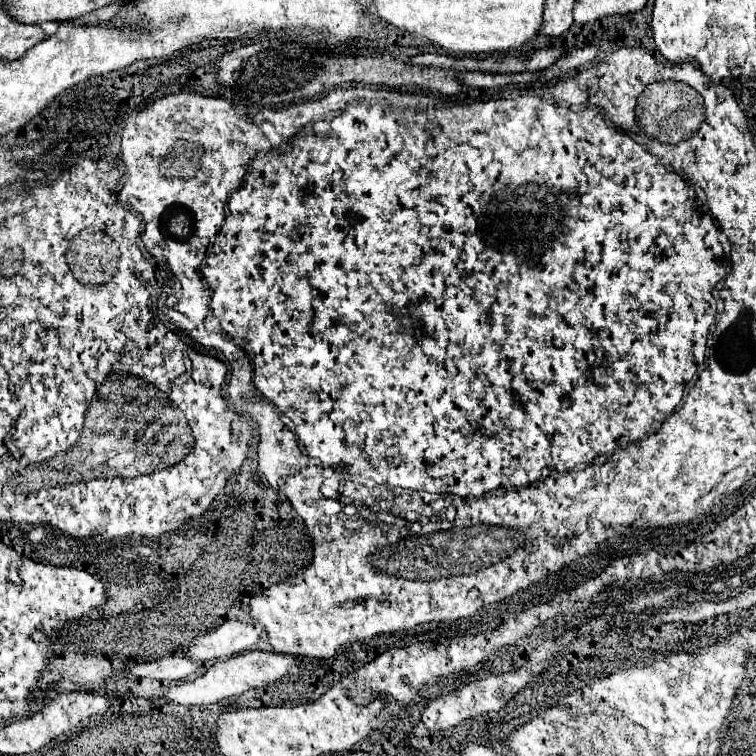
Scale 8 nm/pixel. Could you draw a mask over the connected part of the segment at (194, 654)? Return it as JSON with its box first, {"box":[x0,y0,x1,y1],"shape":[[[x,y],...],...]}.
{"box":[184,620,258,662],"shape":[[[228,620],[220,628],[198,636],[184,656],[198,662],[222,660],[252,650],[252,646],[256,644],[258,644],[258,630],[254,624]]]}

